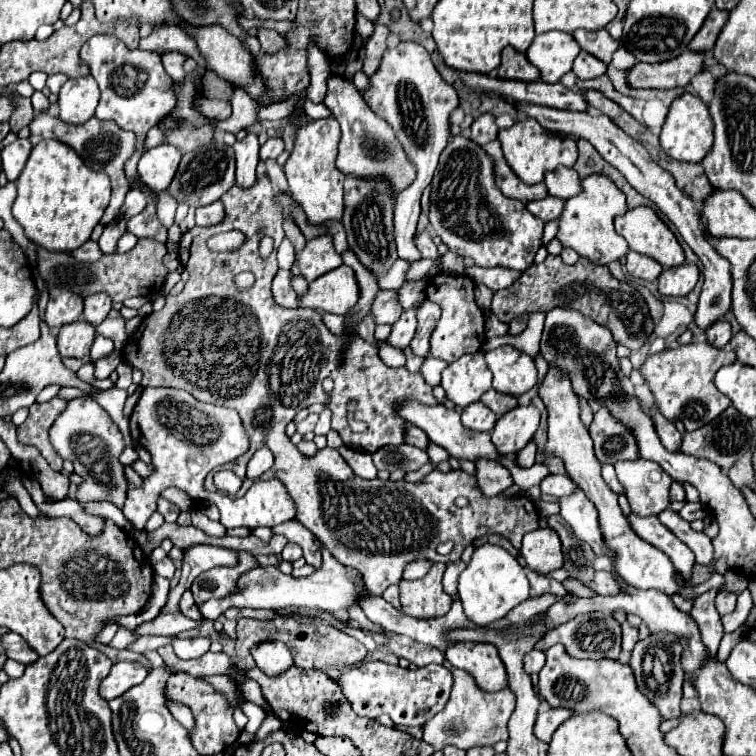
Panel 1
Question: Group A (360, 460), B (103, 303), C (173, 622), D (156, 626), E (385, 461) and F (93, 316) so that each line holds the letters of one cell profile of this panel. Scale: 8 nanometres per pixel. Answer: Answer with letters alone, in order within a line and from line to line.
A
B F
C D
E

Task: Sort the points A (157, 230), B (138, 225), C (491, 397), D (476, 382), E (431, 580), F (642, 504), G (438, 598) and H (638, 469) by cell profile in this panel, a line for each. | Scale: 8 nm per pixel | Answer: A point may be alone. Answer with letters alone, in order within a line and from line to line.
A B
C
D
E G
F H

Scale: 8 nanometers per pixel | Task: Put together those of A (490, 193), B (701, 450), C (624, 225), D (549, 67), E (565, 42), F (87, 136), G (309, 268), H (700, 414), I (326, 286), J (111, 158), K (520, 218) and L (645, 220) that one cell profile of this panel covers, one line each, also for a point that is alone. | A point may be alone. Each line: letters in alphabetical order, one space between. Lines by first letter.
A K
B
C L
D E
F J
G
H
I

